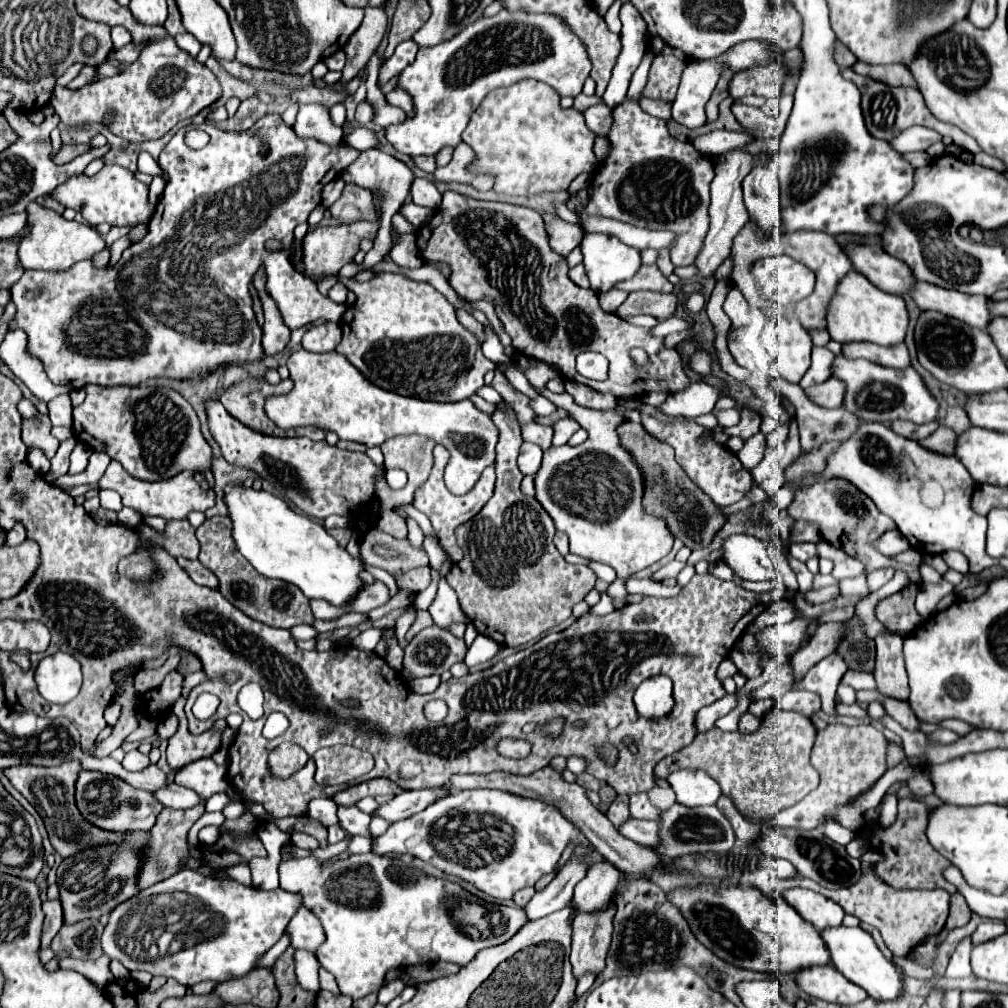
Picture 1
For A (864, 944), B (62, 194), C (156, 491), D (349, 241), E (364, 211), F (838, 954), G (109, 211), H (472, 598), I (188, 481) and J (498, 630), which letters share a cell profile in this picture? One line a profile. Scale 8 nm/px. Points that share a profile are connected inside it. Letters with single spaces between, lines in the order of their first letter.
A F
B G
C I
D
E
H J

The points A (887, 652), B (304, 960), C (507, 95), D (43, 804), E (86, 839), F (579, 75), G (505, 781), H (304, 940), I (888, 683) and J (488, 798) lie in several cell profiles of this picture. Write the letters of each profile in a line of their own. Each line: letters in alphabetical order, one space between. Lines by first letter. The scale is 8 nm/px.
A I
B
C
D E
F
G
H
J

